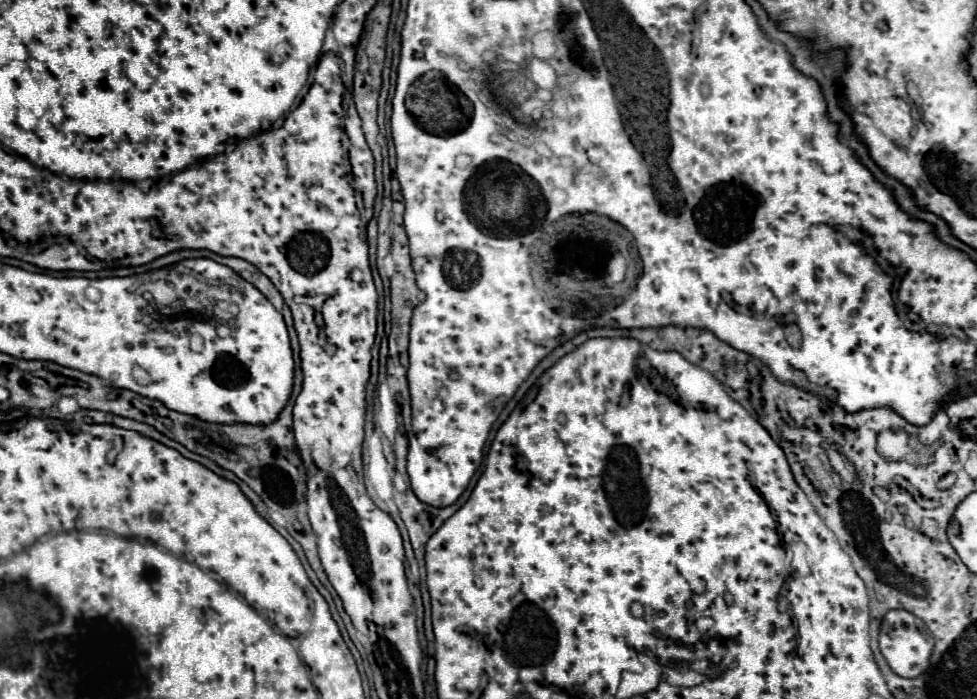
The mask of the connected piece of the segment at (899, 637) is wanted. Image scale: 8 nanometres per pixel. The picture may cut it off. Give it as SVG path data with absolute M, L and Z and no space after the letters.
M898 609L898 611L888 611L882 620L879 648L882 655L886 657L890 669L896 675L914 679L914 677L922 675L930 665L930 655L934 649L934 637L928 631L928 627L924 625L924 621L920 621L918 617L914 617L912 613L904 611L904 609Z

